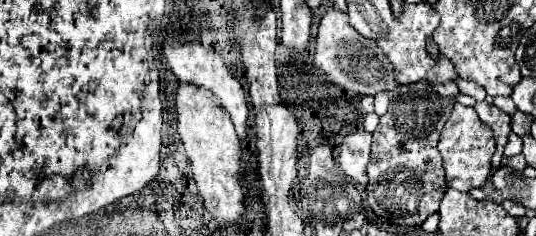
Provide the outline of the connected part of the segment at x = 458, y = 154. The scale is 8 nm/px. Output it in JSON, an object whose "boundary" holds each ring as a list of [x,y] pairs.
{"boundary":[[[455,104],[453,114],[441,132],[439,152],[443,158],[447,186],[469,194],[475,188],[483,188],[491,176],[491,156],[495,154],[495,138],[493,132],[477,118],[473,108]]]}

